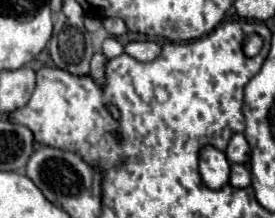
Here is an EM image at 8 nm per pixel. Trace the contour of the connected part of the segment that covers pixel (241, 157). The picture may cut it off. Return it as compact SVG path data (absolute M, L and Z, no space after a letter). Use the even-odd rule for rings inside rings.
M236 133L230 143L228 143L228 149L226 149L226 157L230 163L240 163L240 165L246 165L248 163L248 157L250 157L250 147L248 147L248 141L244 139L242 133Z

